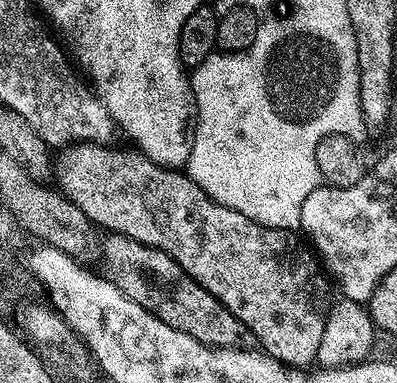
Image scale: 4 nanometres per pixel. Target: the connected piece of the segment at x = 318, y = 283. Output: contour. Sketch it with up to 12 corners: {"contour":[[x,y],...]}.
{"contour":[[135,147],[54,161],[93,226],[166,251],[283,365],[330,305],[293,230]]}

